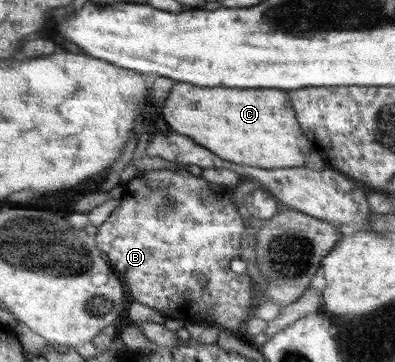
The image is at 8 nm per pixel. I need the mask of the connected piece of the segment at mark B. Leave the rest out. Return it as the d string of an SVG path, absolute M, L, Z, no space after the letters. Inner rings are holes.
M185 168L143 171L125 184L121 203L98 227L94 239L99 240L99 250L110 258L108 262L113 266L115 274L122 279L132 301L158 310L167 319L182 320L185 324L201 322L195 318L197 314L205 310L215 310L209 311L209 316L217 316L217 326L231 332L243 330L243 325L246 325L256 307L258 290L247 272L235 274L229 268L229 262L241 256L241 239L247 231L243 211L235 209L231 201L239 184L241 181L237 186L213 184L189 173ZM164 196L170 200L170 204L174 204L170 211L164 211L160 207Z

